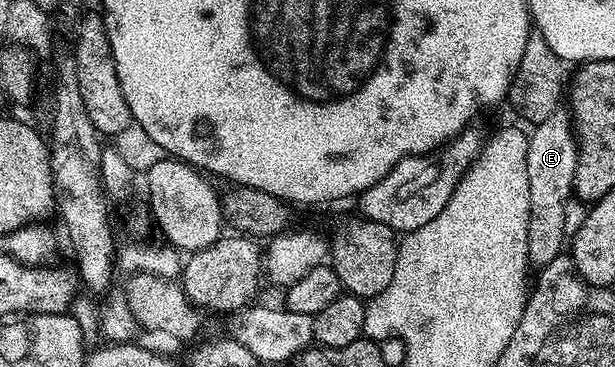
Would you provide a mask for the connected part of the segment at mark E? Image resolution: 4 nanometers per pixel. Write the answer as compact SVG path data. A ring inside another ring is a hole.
M559 107L544 122L535 124L528 138L526 177L529 178L530 186L530 225L527 226L527 249L528 262L533 268L545 267L565 248L565 208L574 195L573 179L576 171L577 144L571 114Z

